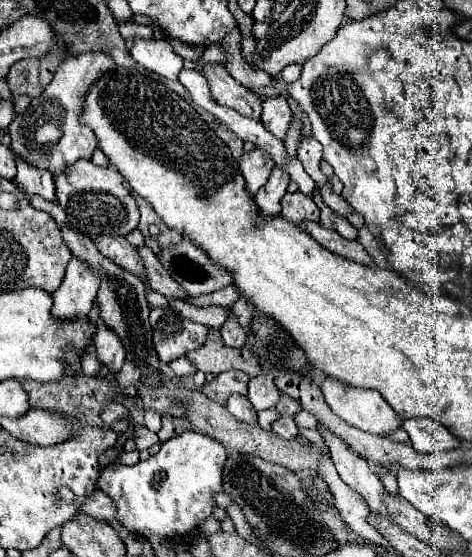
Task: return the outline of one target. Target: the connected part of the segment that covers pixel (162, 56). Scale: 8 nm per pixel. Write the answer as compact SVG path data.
M133 39L131 55L139 65L143 65L149 71L155 71L167 79L177 79L177 73L183 67L183 59L171 49L167 41L155 41L155 39Z

